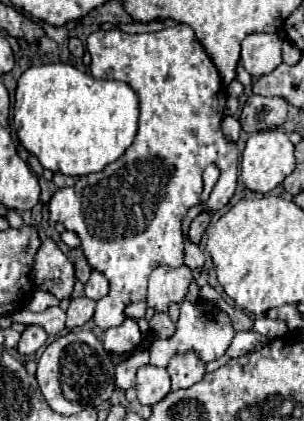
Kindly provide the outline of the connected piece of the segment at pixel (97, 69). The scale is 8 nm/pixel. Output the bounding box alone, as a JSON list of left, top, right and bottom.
[49,25,239,329]

